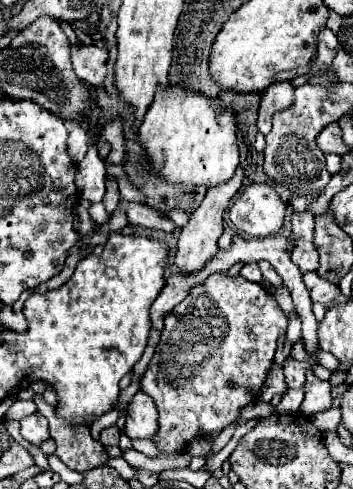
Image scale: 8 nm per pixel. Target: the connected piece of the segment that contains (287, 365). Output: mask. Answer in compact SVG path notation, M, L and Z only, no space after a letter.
M286 357L284 361L284 375L286 375L286 383L290 387L302 387L304 385L304 373L310 365L308 363L300 363L294 357Z

